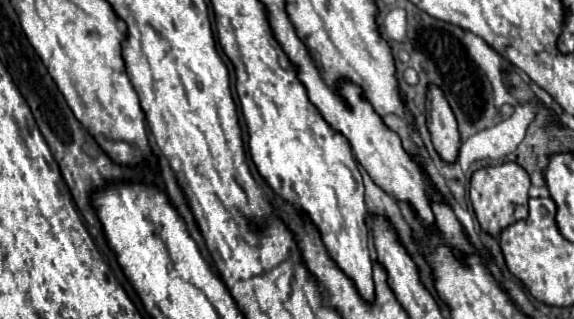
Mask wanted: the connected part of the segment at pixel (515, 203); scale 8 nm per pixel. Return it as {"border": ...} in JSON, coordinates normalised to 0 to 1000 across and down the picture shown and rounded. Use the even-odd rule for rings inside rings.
{"border":[[[878,508],[871,520],[850,520],[836,527],[822,545],[819,564],[819,633],[826,646],[826,671],[836,696],[836,715],[868,746],[868,734],[920,677],[920,589],[923,589],[923,558],[916,533],[895,508]]]}

